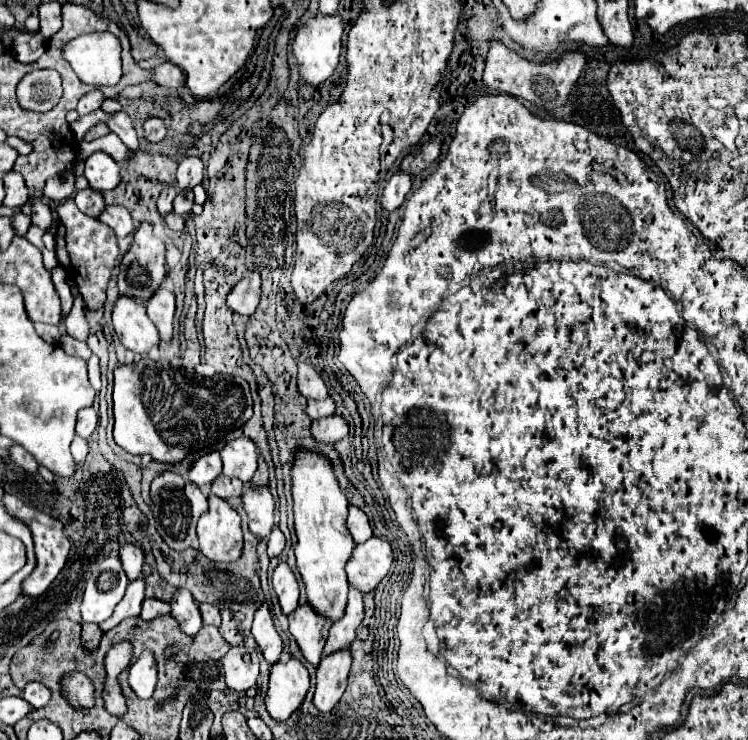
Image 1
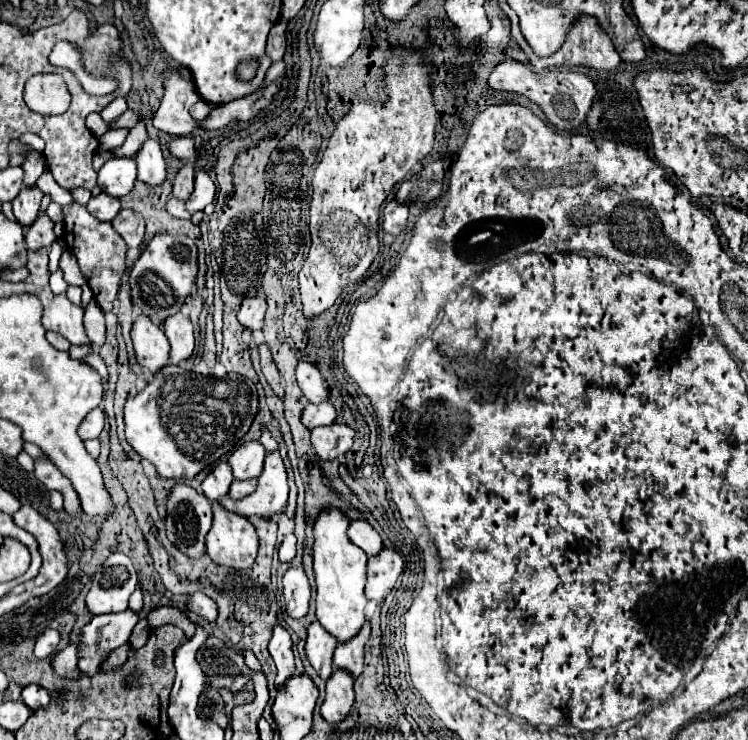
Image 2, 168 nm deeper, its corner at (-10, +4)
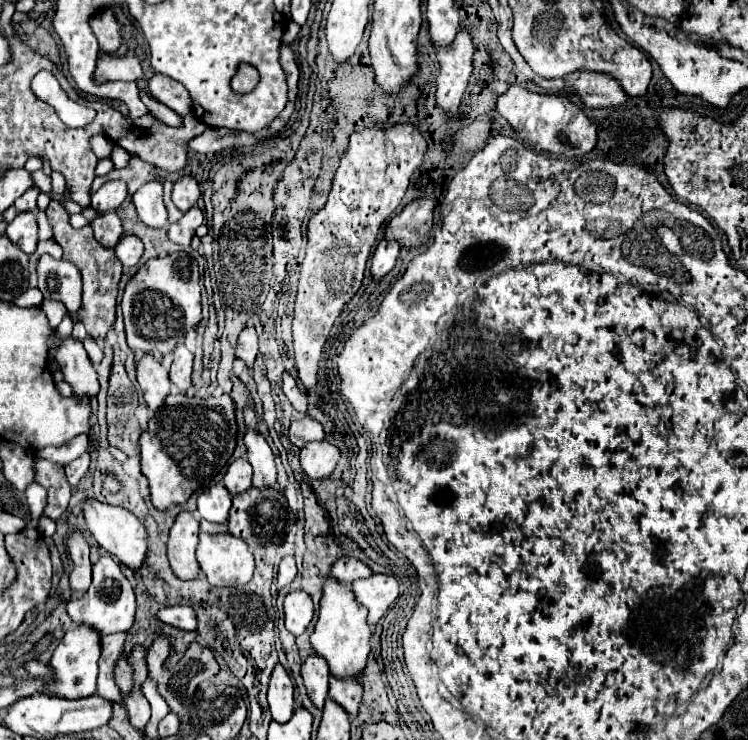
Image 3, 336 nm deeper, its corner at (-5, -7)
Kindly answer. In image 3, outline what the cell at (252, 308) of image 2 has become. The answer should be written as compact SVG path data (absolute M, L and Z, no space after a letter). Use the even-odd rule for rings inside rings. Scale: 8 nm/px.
M247 325L247 327L241 331L239 341L237 341L237 357L243 359L243 361L247 363L247 367L253 367L257 349L259 349L259 343L257 343L255 327L253 327L253 325Z

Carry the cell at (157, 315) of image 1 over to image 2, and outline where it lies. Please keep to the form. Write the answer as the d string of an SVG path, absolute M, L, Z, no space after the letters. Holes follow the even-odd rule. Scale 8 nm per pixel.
M180 312L170 316L164 324L166 336L170 340L170 362L172 364L180 364L184 360L188 360L194 352L194 330L192 330L192 322L182 316Z

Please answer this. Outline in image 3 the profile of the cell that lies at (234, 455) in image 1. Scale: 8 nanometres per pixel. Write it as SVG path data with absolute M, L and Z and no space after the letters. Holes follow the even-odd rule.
M239 457L229 465L229 469L223 477L223 483L231 495L237 495L251 487L251 475L253 475L253 471L251 471L249 461L245 457Z

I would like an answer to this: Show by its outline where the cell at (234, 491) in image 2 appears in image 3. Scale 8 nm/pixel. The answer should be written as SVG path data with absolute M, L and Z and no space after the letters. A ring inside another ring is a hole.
M251 487L249 491L239 493L239 495L233 497L233 507L229 511L229 533L239 535L249 545L281 543L281 541L285 541L293 523L295 523L295 519L289 511L287 499L279 491L279 487L273 487L273 489L255 489L255 487Z

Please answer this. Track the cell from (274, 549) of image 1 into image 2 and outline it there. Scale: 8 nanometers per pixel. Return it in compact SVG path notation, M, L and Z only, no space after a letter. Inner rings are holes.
M288 534L280 544L278 558L280 558L280 562L290 562L294 556L296 556L296 536Z

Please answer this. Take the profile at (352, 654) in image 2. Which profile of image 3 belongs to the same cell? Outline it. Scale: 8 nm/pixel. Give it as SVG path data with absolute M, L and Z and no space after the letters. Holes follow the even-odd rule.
M331 677L329 679L329 697L333 701L337 701L353 717L357 715L361 693L363 693L363 687L355 677L351 677L351 679Z

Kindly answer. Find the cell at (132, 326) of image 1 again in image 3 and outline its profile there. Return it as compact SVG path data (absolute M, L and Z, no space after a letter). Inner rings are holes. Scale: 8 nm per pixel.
M145 353L137 361L137 383L141 385L143 397L151 411L157 411L161 407L161 401L165 401L171 391L167 369L151 353Z

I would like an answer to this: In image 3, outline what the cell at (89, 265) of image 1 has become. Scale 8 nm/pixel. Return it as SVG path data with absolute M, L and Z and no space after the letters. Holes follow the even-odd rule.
M51 201L45 213L47 213L49 225L53 227L55 241L63 249L63 259L71 261L81 271L81 277L83 277L83 309L77 311L73 317L75 317L75 321L83 319L89 337L105 339L109 327L115 321L115 299L117 299L117 287L119 287L119 279L123 273L123 265L117 259L113 249L101 247L93 239L93 229L89 225L85 225L81 229L73 229L69 225L67 211L57 201Z

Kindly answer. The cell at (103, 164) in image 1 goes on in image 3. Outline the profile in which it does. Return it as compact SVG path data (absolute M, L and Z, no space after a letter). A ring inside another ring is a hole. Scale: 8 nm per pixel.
M107 181L99 187L99 191L95 191L91 195L91 207L99 213L107 213L107 211L115 211L125 197L129 195L127 191L127 183L125 181Z

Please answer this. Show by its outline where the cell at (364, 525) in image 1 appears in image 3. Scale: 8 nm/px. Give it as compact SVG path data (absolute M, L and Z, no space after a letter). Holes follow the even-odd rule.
M343 555L339 557L335 563L333 563L333 569L331 569L333 577L345 581L345 583L351 583L355 579L361 579L361 577L369 577L373 571L359 559L351 557L351 555Z

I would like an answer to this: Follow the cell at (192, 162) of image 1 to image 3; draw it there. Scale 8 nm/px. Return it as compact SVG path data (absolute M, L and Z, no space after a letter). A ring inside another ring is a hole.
M191 207L179 221L175 221L173 225L169 225L169 239L173 243L179 243L183 247L187 247L191 243L191 237L195 235L195 229L205 221L205 213L199 207Z

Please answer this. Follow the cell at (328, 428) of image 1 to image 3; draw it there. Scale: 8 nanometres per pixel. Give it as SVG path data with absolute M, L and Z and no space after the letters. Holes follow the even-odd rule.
M313 441L301 449L301 467L313 479L329 477L341 457L341 451L329 441Z

